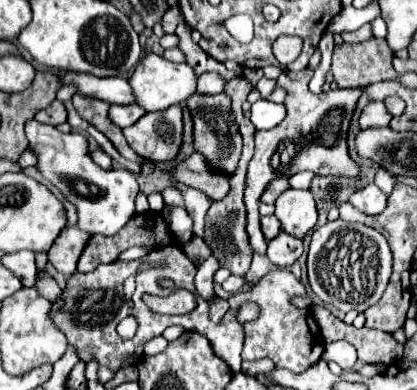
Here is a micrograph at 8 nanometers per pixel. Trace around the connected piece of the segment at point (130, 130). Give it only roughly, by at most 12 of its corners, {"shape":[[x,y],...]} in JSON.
{"shape":[[183,109],[145,113],[123,135],[145,161],[171,163]]}

